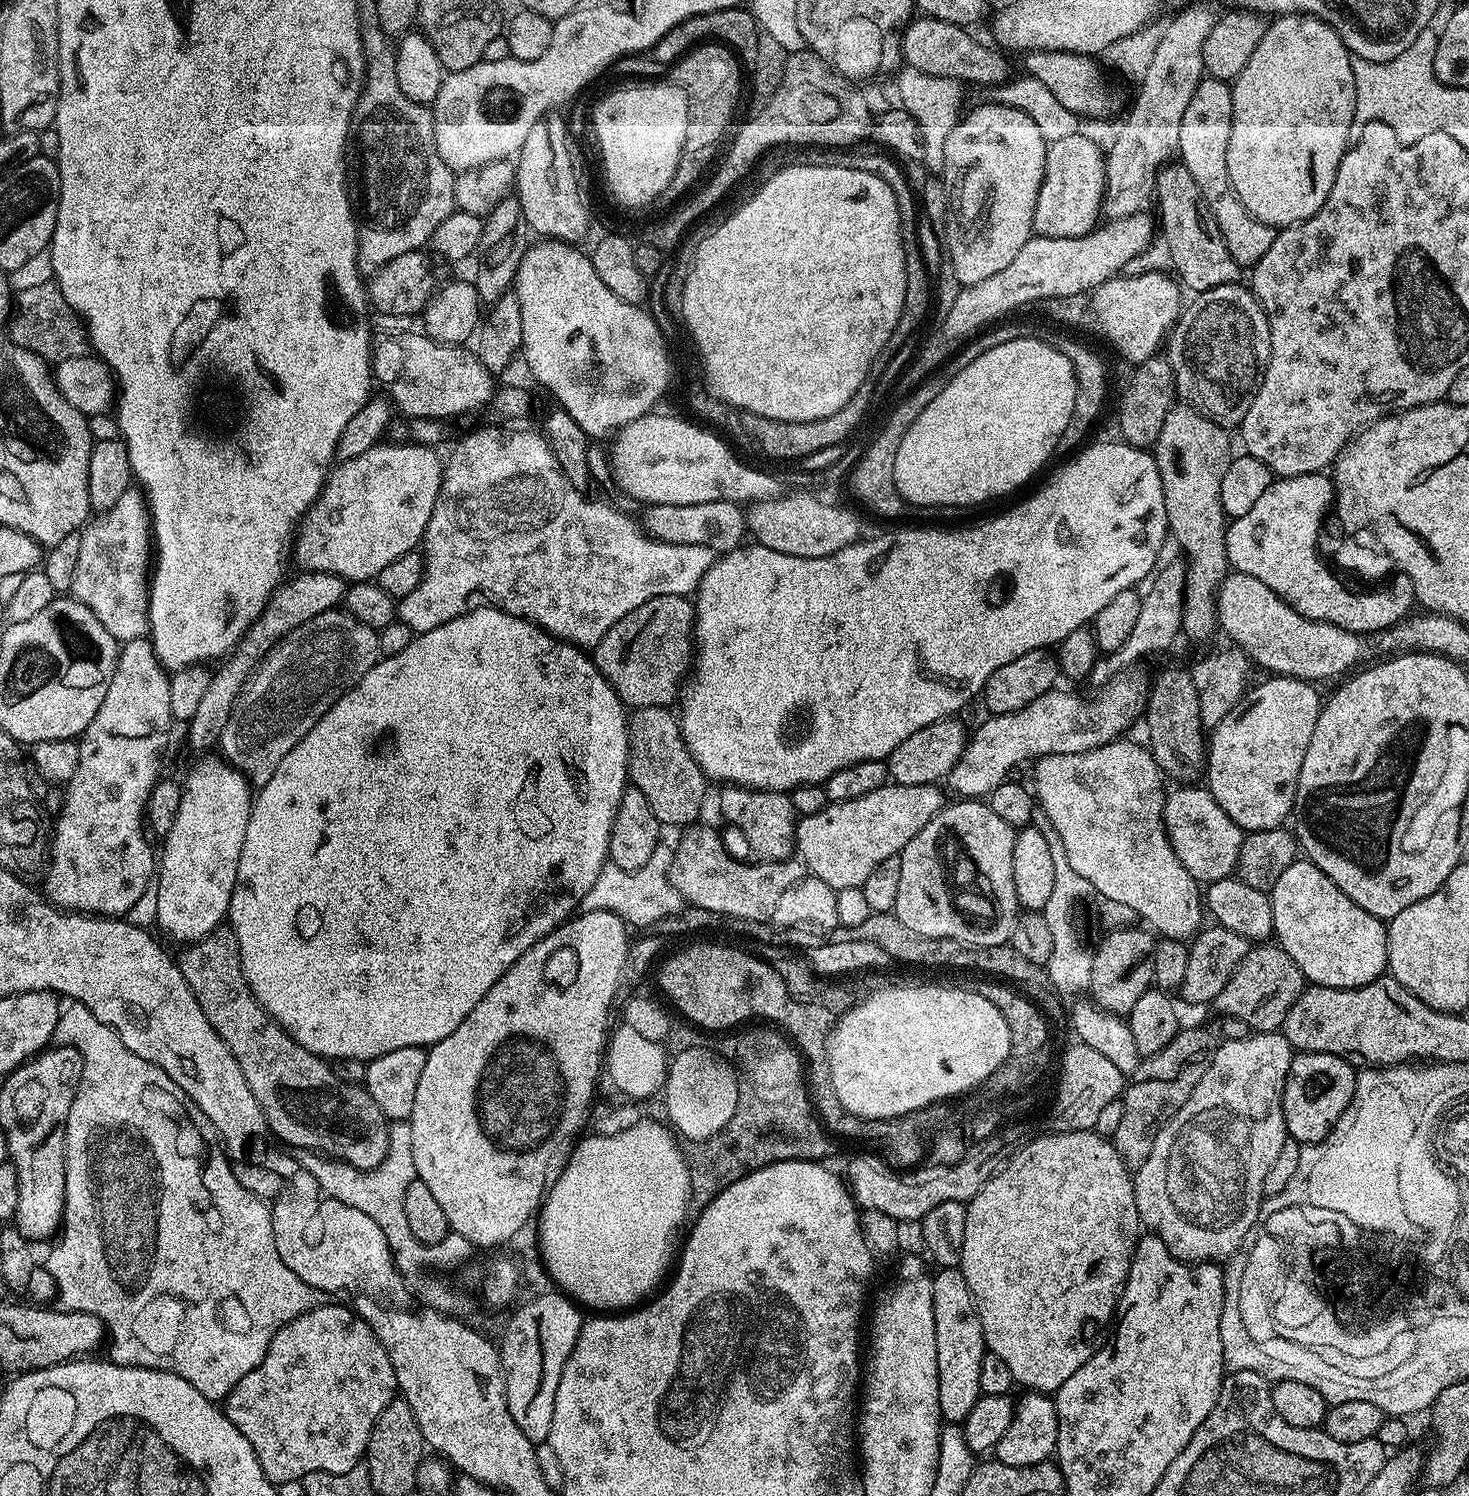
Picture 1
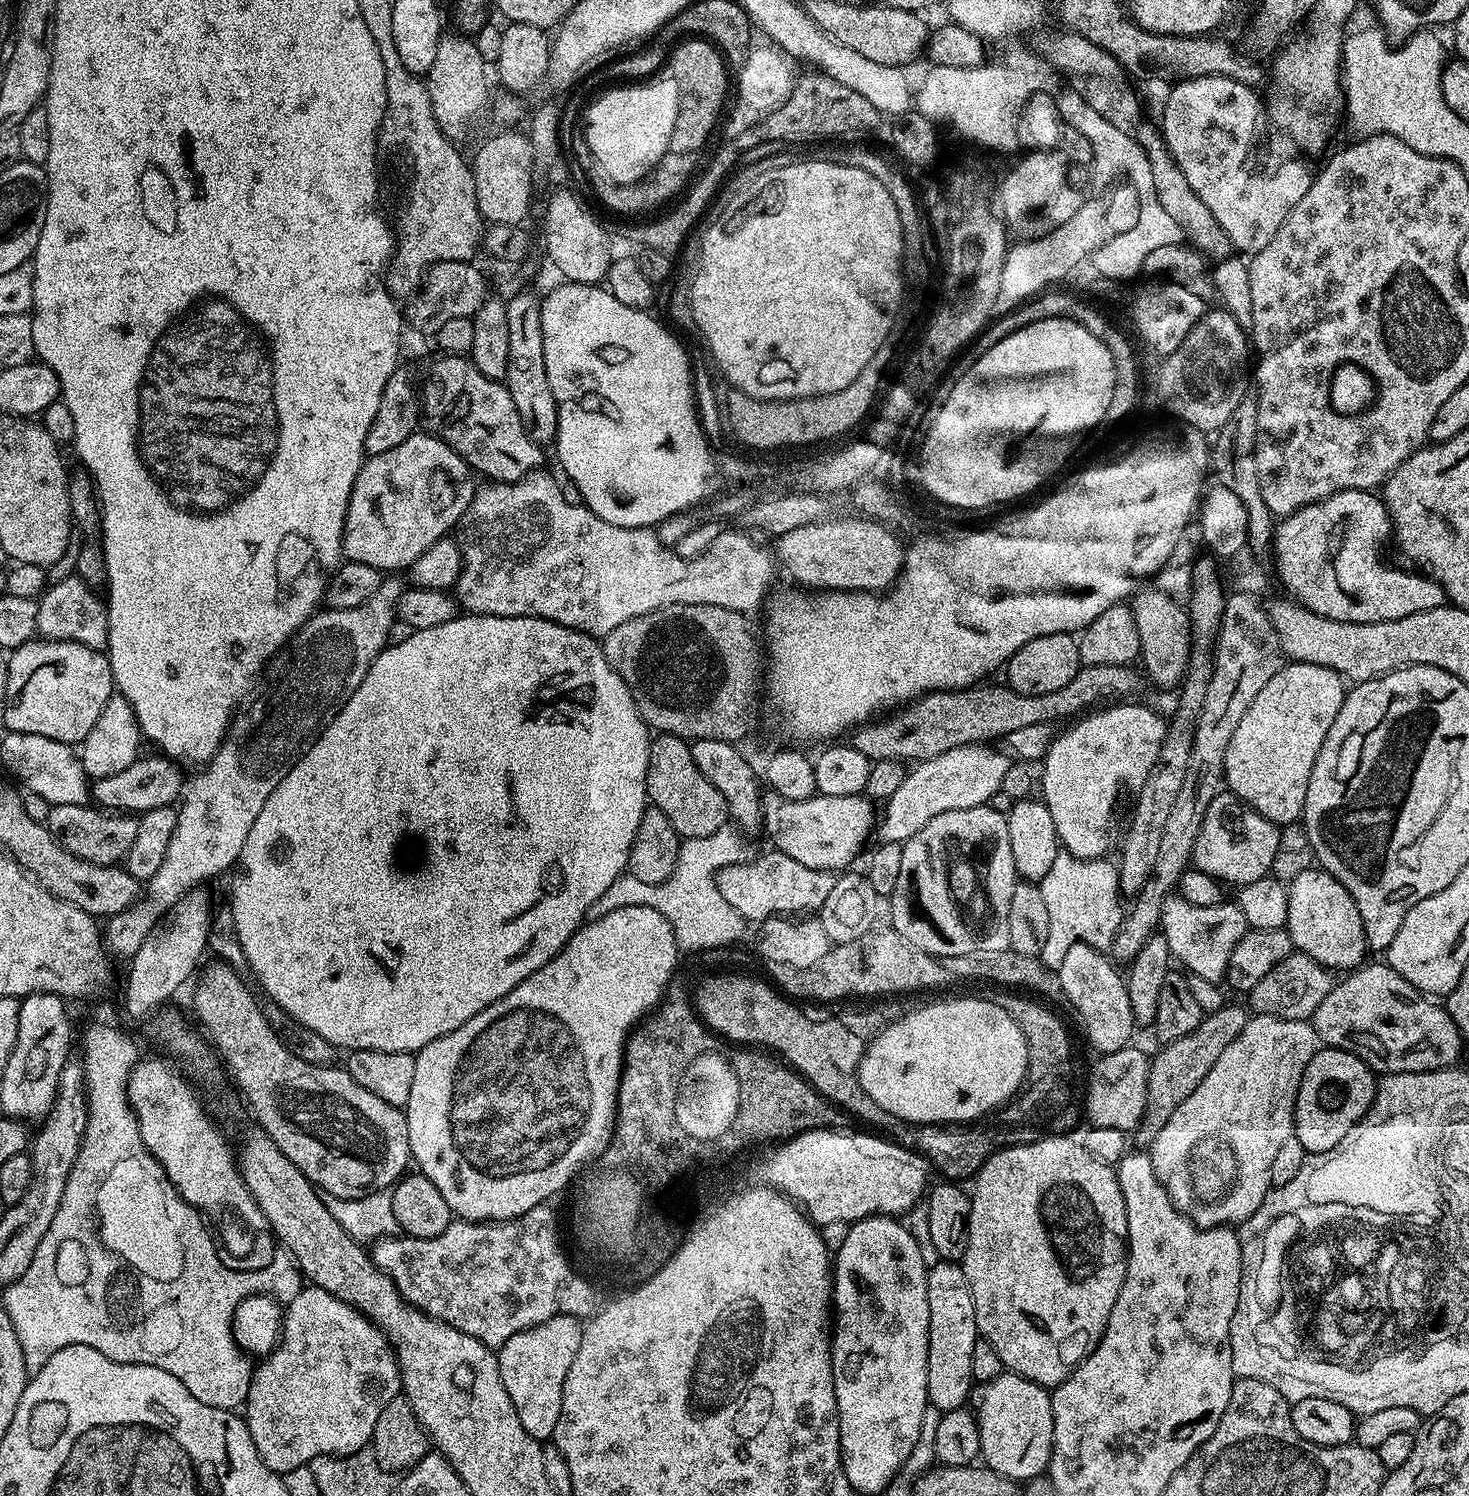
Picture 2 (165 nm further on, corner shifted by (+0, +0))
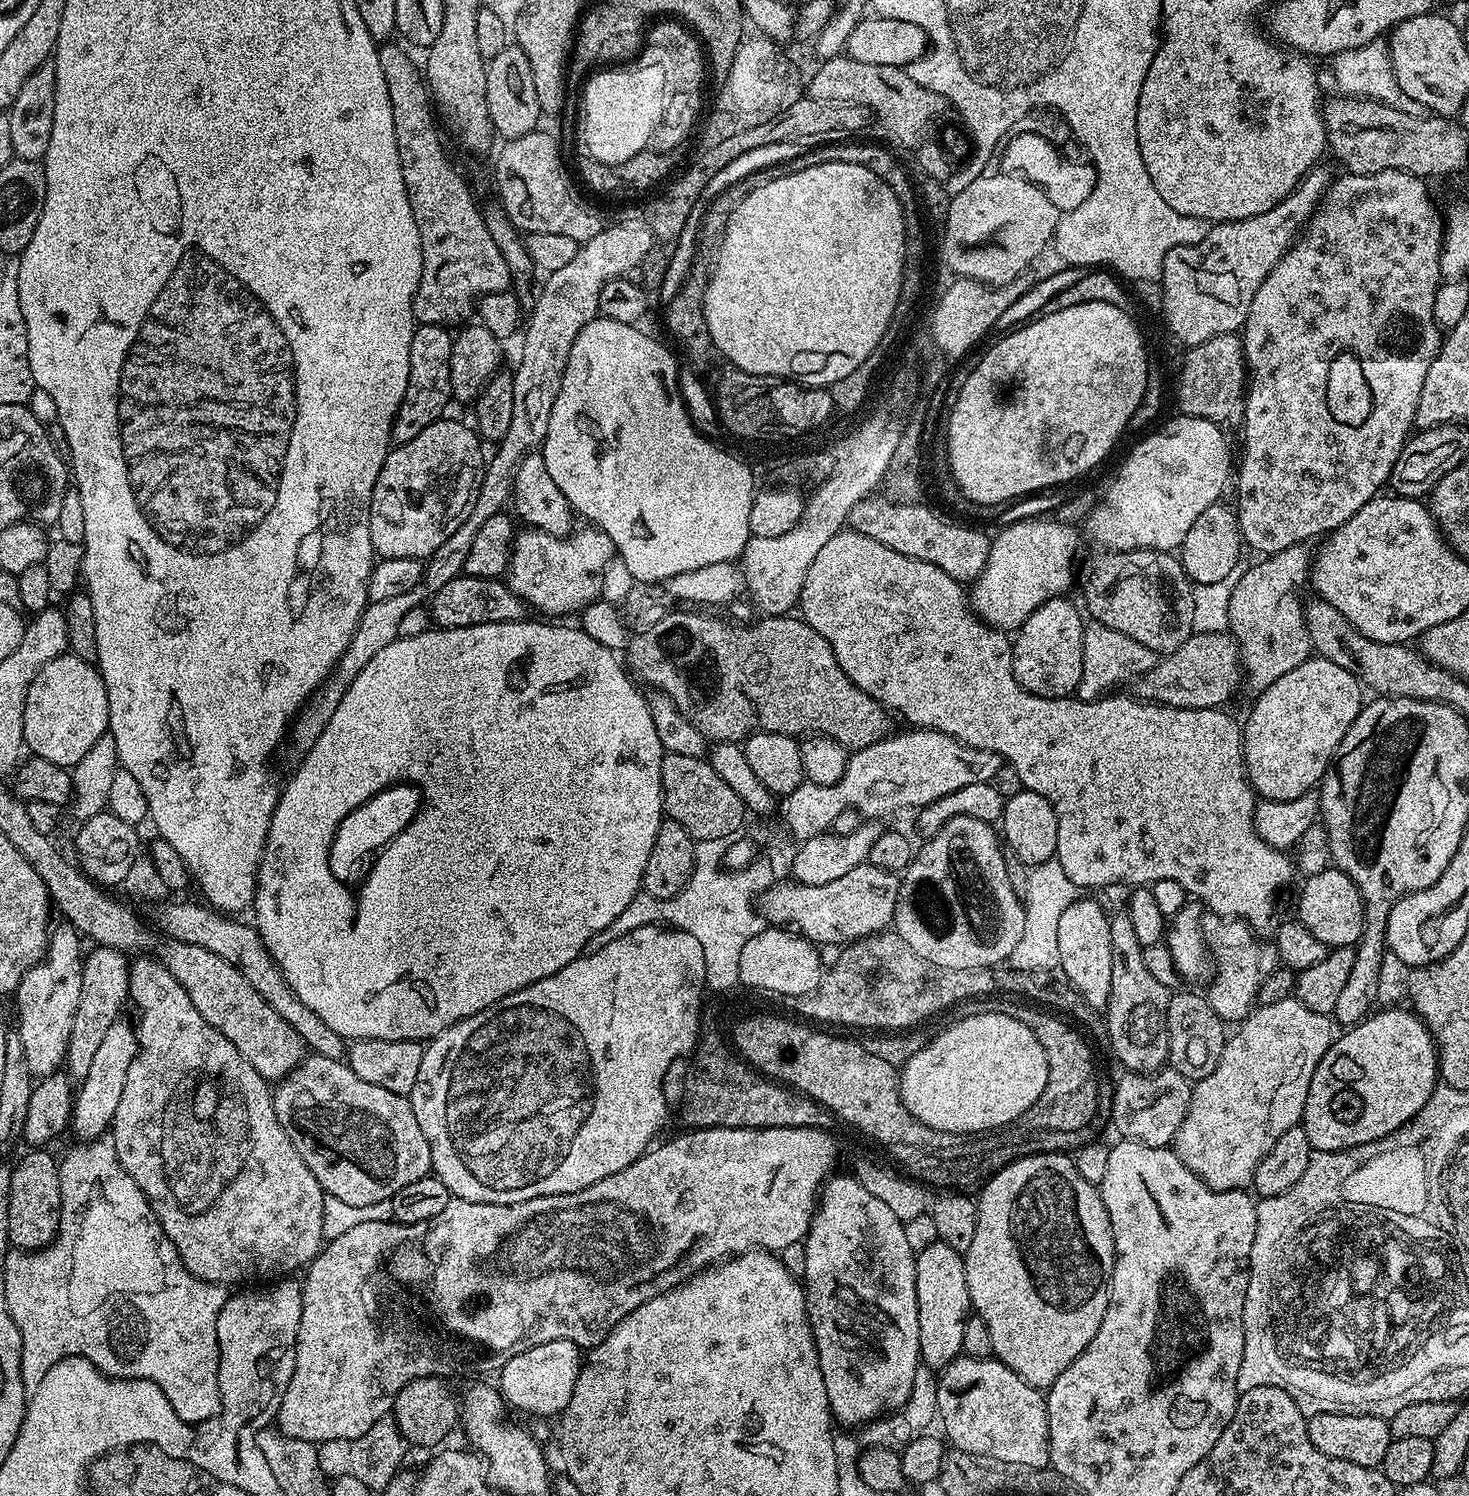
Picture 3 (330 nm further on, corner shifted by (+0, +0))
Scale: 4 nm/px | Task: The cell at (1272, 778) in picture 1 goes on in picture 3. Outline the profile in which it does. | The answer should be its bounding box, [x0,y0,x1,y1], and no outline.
[1243,658,1362,800]

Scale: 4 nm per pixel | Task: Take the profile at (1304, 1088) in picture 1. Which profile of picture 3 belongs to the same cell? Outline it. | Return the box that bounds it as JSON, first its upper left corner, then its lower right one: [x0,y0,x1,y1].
[1302,1008,1438,1152]

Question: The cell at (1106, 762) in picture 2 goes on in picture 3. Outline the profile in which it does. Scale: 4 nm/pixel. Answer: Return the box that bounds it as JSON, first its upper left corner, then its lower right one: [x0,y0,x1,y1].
[798,530,1294,934]

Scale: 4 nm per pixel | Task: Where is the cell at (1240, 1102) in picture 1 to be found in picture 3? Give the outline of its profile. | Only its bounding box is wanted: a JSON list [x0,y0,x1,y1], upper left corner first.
[1174,998,1334,1192]

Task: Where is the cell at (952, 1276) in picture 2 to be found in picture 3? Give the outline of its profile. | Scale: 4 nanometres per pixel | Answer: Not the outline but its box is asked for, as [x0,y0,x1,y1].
[916,1239,972,1370]

